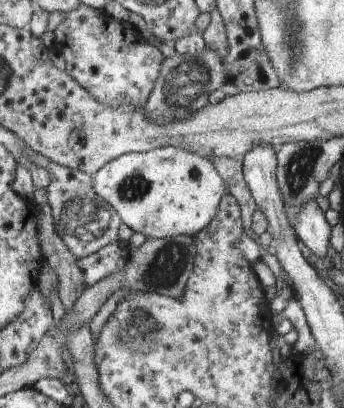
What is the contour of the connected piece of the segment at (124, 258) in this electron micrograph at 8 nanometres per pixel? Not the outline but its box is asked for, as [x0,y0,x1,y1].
[77,242,131,288]

